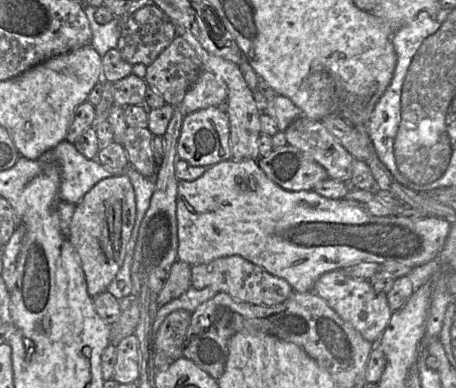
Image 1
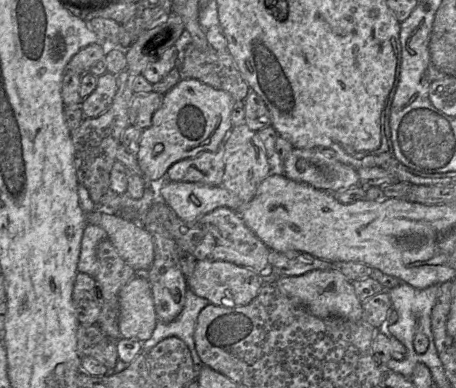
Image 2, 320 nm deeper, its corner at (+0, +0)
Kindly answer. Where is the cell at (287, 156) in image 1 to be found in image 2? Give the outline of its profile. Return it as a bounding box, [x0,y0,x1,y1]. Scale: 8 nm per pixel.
[282,147,360,192]

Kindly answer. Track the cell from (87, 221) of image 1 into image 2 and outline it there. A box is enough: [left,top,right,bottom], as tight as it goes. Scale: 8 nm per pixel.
[135,79,237,184]

